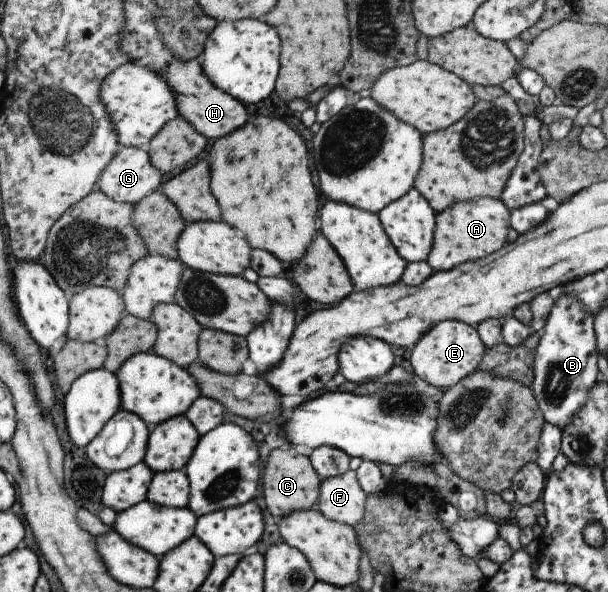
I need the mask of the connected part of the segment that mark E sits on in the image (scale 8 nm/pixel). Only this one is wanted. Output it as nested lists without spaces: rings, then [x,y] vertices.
[[[442,321],[427,330],[413,344],[410,350],[410,366],[413,374],[426,384],[432,384],[435,388],[448,388],[474,372],[485,348],[473,326],[460,321]]]

